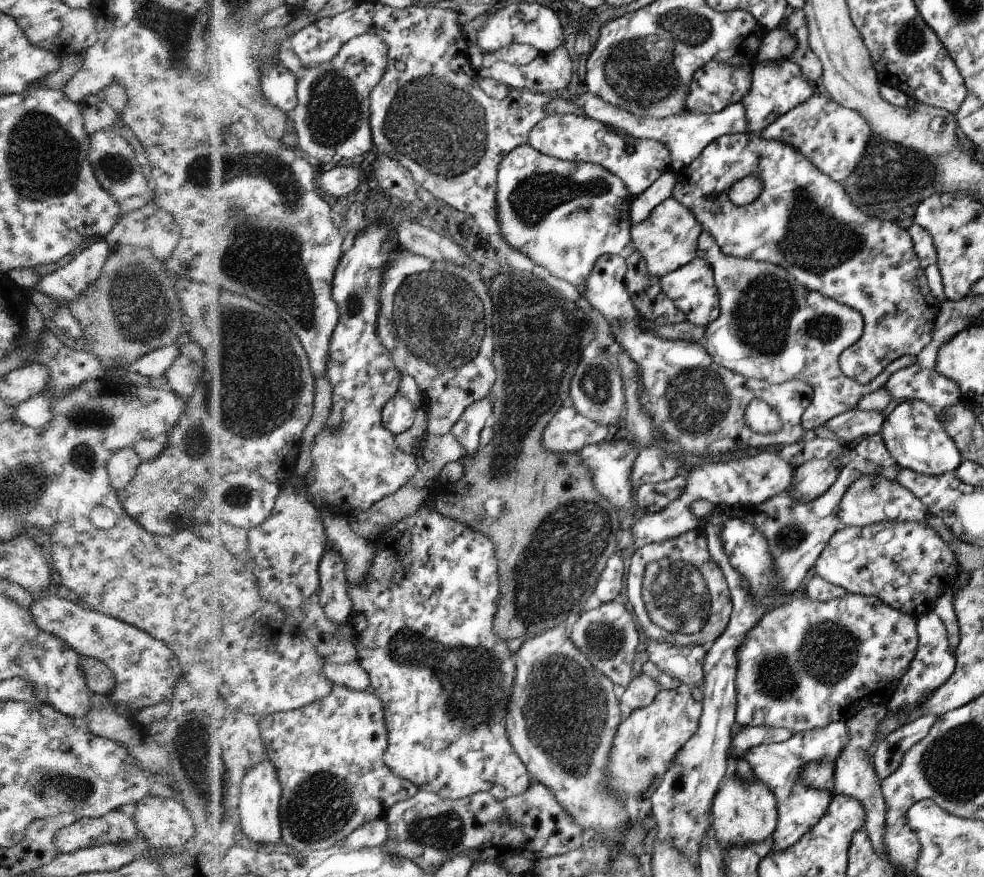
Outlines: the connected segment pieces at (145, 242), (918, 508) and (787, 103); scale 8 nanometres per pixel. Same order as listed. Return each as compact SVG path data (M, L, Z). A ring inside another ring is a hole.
M152 203L126 214L103 239L112 250L128 245L150 248L156 257L166 261L179 238L180 226L174 222L172 214Z
M860 476L842 498L838 518L845 527L863 527L881 521L910 521L924 524L929 517L929 510L922 504L913 491L902 486L897 480L888 480L882 476Z
M764 61L753 63L753 85L750 94L742 98L742 106L746 110L748 120L748 133L760 135L768 124L772 124L778 116L786 114L794 106L802 104L812 98L816 86L806 82L800 74L800 66L794 62Z

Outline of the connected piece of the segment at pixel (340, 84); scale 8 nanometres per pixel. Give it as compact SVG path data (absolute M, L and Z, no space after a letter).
M363 33L353 38L342 47L332 62L304 66L302 58L289 44L277 58L300 80L298 108L291 113L290 117L294 119L302 153L318 158L323 163L340 164L342 160L354 160L372 151L372 146L375 145L372 126L372 93L380 86L390 64L390 46L386 44L382 34Z

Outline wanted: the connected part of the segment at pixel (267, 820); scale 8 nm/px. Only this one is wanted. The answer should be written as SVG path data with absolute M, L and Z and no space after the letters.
M269 756L262 764L249 768L250 774L242 784L241 800L241 822L245 839L258 844L275 844L284 840L284 828L282 822L282 803L284 787L276 764L269 759Z

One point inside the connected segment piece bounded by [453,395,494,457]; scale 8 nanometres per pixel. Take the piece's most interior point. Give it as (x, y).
(467, 430)

